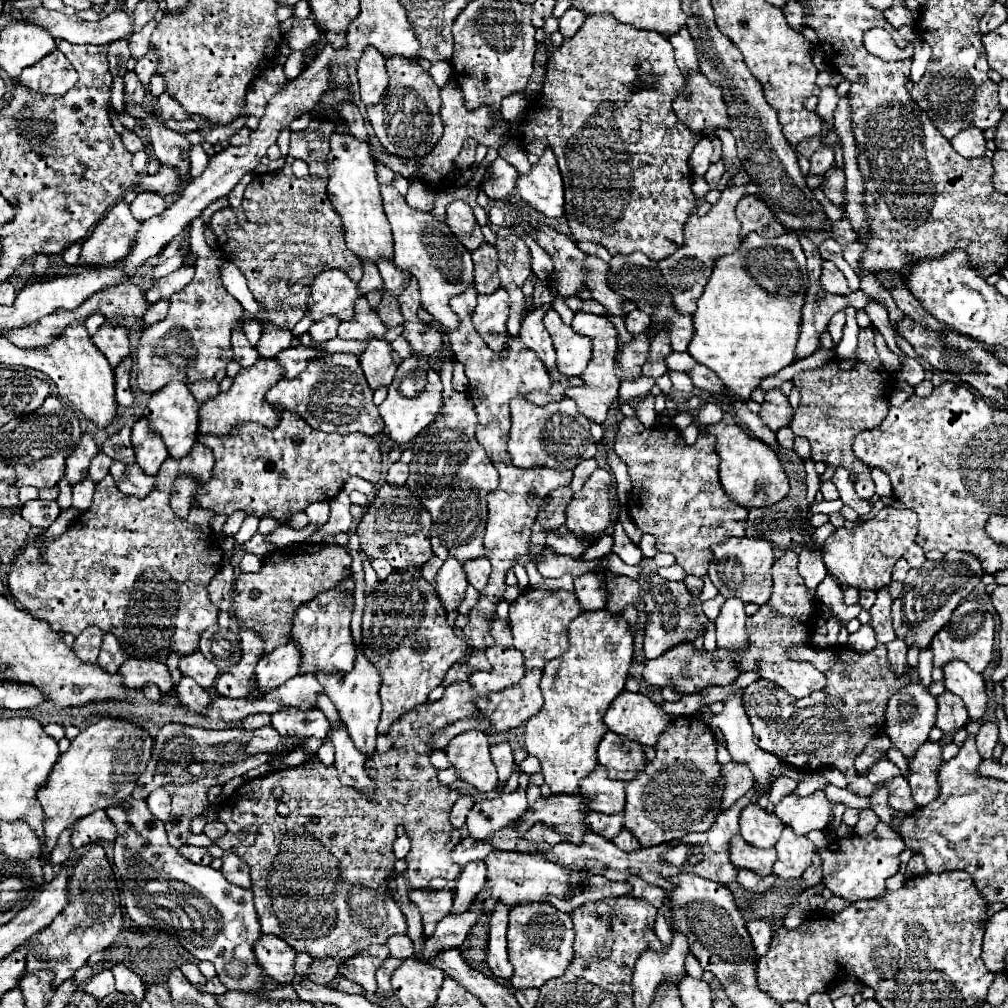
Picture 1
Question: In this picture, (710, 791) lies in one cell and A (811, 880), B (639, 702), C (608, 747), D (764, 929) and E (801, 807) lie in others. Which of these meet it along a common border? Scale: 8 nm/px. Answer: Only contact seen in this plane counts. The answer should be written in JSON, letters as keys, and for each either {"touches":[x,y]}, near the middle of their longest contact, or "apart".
{"A":"apart","B":{"touches":[661,732]},"C":{"touches":[637,773]},"D":"apart","E":"apart"}

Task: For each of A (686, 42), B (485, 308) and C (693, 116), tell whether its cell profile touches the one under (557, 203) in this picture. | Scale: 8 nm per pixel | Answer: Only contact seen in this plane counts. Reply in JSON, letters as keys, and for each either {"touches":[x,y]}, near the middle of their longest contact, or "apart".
{"A":"apart","B":"apart","C":"apart"}

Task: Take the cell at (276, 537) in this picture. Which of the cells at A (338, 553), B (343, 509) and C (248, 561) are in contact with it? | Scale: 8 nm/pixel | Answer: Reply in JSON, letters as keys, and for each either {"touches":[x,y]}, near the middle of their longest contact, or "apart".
{"A":{"touches":[295,543]},"B":{"touches":[315,532]},"C":"apart"}

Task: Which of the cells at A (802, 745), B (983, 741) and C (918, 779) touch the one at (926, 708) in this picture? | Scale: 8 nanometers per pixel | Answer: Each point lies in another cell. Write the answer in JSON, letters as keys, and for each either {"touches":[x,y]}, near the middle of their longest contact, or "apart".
{"A":{"touches":[887,702]},"B":"apart","C":{"touches":[917,749]}}

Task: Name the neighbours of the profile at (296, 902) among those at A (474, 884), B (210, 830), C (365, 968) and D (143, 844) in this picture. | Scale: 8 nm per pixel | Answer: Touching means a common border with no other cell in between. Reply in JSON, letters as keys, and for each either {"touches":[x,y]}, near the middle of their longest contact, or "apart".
{"A":{"touches":[458,875]},"B":{"touches":[225,827]},"C":{"touches":[363,949]},"D":{"touches":[255,912]}}

